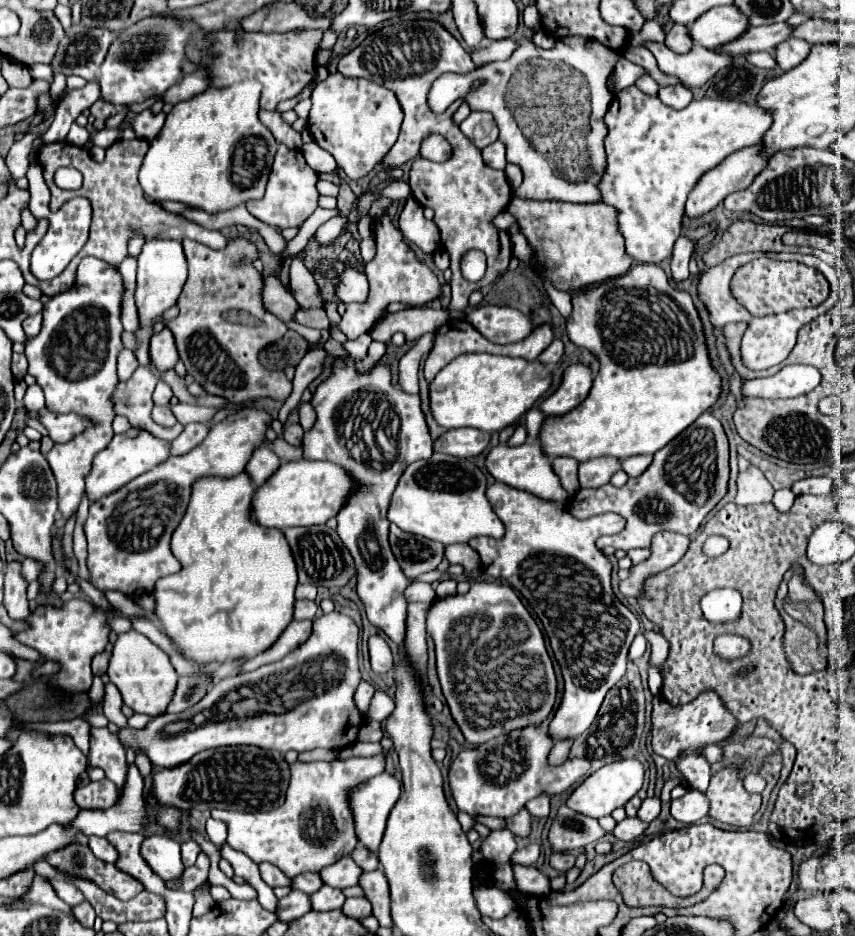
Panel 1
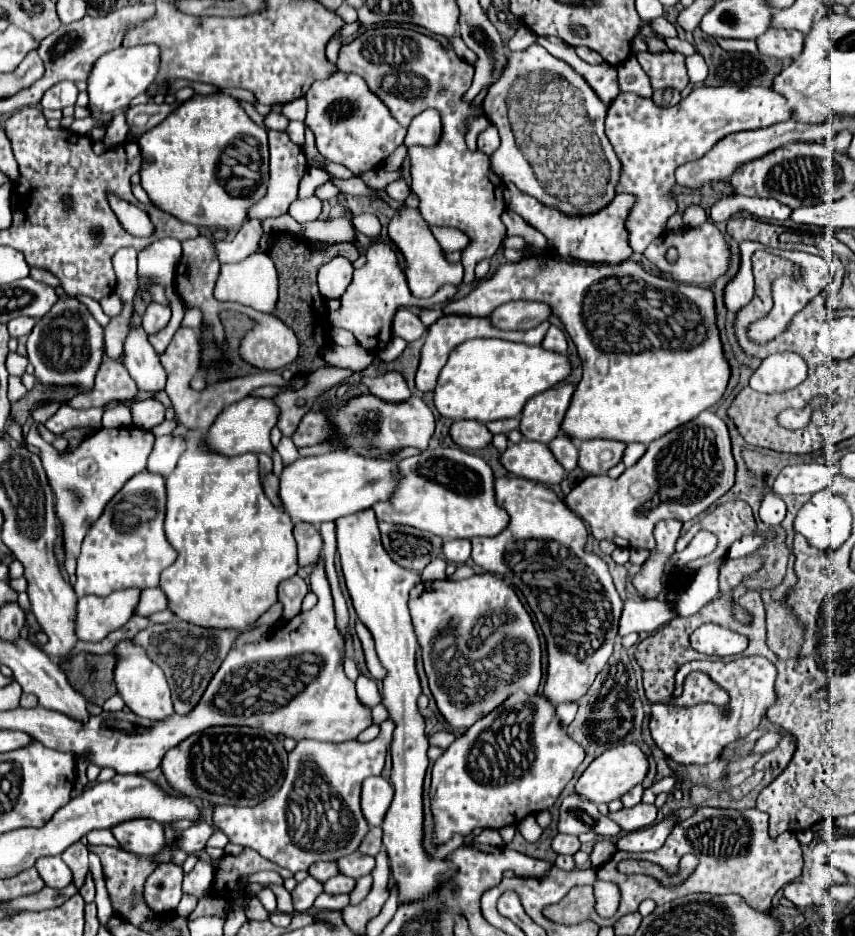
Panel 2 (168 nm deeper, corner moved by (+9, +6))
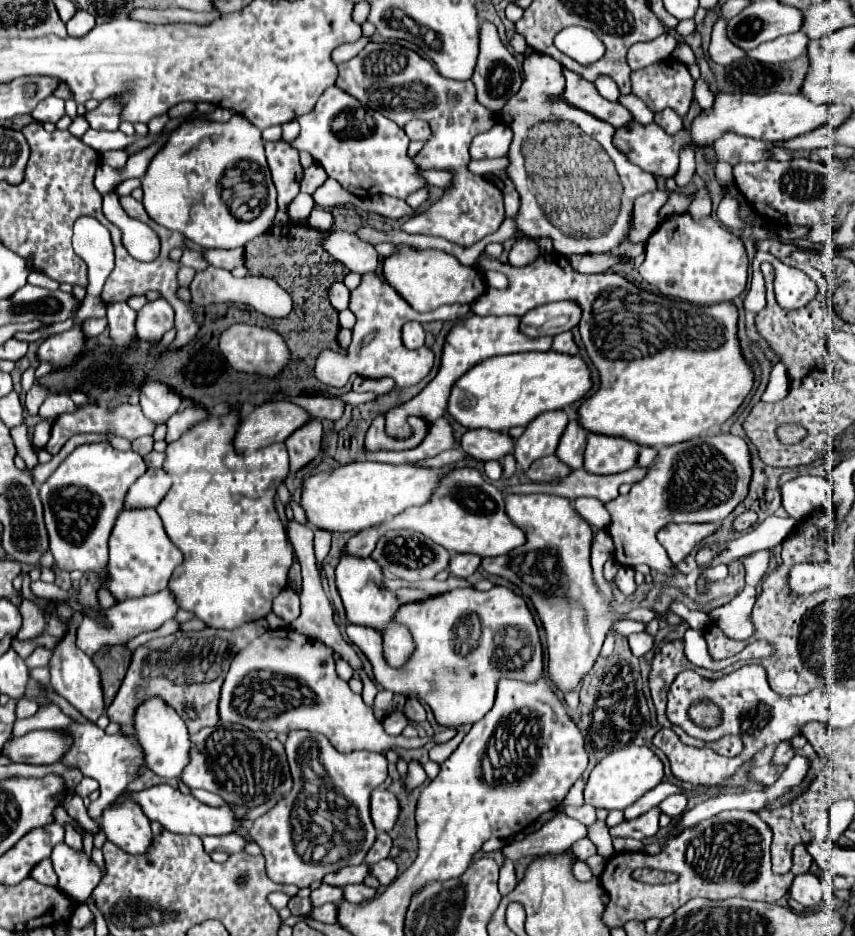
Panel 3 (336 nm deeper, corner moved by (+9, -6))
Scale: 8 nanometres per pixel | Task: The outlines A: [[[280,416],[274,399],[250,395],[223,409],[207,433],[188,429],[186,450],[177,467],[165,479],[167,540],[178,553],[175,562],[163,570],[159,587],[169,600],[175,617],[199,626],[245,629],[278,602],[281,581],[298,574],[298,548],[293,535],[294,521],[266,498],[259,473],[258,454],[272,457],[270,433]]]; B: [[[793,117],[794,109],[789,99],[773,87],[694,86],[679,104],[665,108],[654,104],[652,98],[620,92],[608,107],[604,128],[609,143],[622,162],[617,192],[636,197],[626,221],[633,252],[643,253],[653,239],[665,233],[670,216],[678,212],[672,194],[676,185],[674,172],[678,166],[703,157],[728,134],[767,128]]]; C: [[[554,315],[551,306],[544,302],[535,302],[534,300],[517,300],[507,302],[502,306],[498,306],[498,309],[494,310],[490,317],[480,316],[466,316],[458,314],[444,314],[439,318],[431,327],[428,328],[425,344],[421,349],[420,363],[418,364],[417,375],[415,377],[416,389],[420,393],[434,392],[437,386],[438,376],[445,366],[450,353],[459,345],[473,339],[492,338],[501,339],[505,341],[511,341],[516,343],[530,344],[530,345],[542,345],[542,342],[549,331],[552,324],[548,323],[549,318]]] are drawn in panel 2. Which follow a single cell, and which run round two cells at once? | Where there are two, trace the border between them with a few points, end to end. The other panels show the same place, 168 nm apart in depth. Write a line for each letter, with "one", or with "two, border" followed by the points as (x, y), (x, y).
A: two, border (206, 433), (203, 441), (218, 453), (229, 456), (246, 452), (257, 454)
B: one
C: two, border (490, 316), (494, 326), (507, 330), (523, 330), (547, 322)

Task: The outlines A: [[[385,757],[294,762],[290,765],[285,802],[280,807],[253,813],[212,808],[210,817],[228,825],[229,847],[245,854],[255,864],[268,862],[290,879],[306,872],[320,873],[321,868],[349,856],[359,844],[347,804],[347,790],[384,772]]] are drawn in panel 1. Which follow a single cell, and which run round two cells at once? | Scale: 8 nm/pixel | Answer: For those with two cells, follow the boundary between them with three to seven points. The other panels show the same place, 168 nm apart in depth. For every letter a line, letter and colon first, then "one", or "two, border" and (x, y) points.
A: one

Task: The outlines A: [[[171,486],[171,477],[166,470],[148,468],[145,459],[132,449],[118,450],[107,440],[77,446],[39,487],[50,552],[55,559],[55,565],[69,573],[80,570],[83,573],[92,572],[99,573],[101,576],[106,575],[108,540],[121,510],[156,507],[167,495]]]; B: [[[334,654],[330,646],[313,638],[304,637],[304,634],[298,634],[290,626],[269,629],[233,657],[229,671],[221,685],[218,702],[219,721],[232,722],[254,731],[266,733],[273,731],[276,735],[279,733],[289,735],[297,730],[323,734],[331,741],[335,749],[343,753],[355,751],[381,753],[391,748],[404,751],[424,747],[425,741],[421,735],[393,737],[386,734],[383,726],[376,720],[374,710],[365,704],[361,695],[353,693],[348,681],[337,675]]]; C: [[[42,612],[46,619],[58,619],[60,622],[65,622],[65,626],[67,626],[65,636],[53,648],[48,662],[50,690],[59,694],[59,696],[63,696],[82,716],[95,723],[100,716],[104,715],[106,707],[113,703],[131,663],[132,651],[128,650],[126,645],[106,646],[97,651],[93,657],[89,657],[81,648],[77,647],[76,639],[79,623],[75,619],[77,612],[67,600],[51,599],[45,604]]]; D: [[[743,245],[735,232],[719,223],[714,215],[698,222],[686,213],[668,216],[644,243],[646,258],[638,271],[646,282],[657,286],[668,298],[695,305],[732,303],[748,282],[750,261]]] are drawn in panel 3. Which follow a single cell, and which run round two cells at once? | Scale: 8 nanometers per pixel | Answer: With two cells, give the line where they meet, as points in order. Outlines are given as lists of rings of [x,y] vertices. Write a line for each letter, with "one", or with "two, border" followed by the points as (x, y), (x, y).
A: two, border (148, 469), (126, 491), (126, 495), (123, 498), (123, 505), (125, 507)
B: one
C: two, border (92, 657), (92, 661), (99, 672), (103, 702), (106, 706)
D: one

